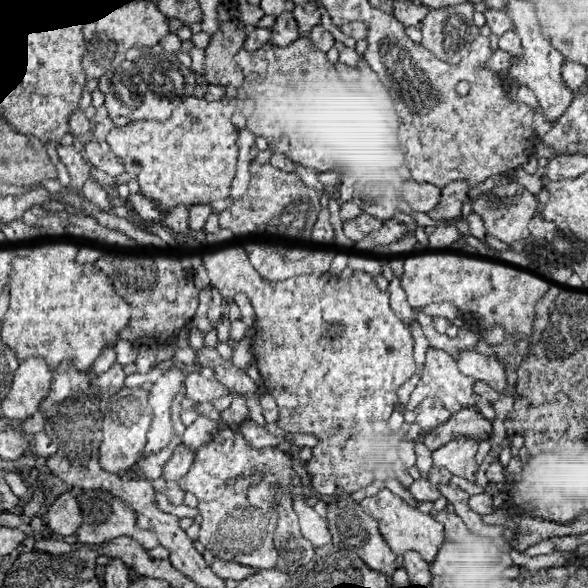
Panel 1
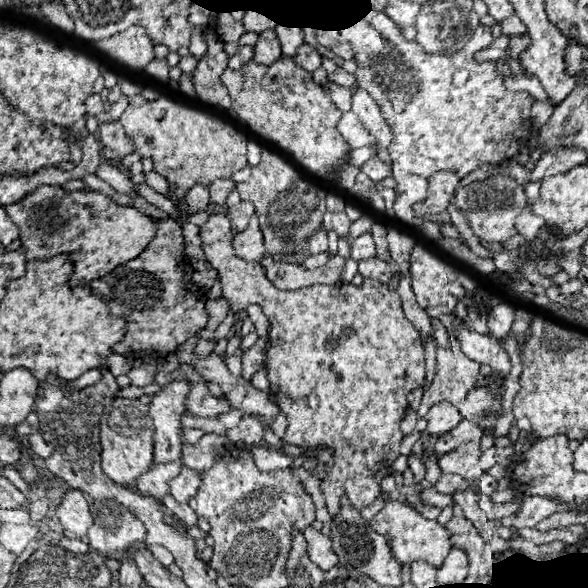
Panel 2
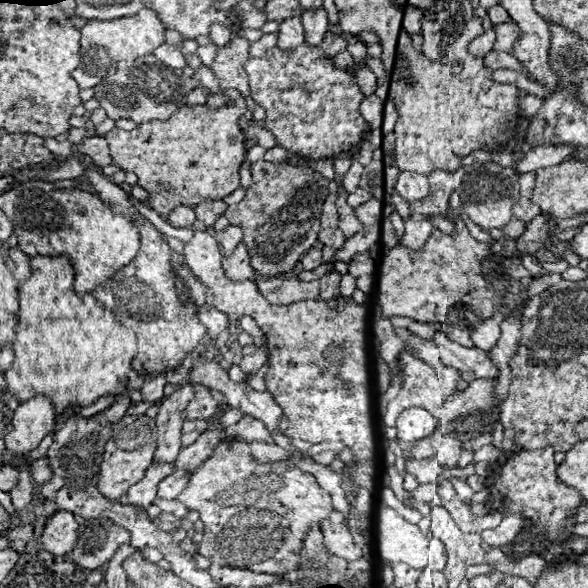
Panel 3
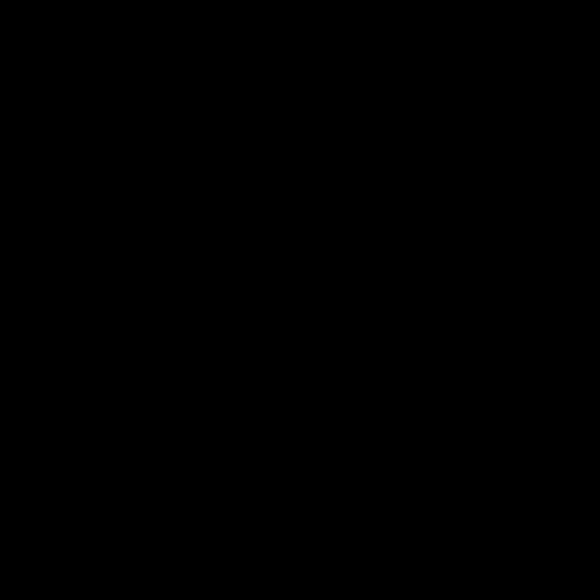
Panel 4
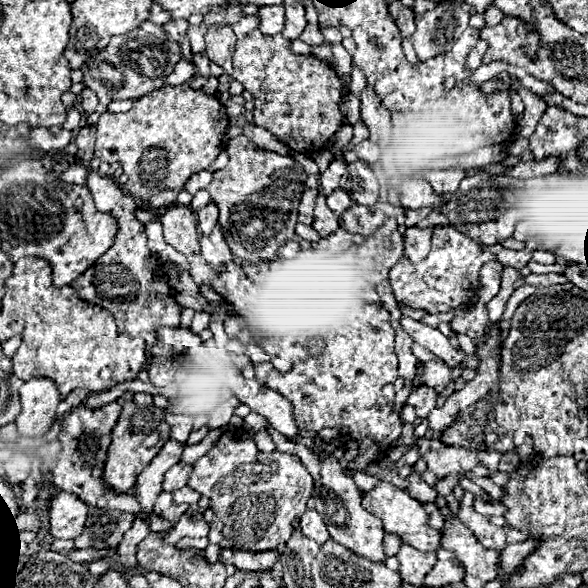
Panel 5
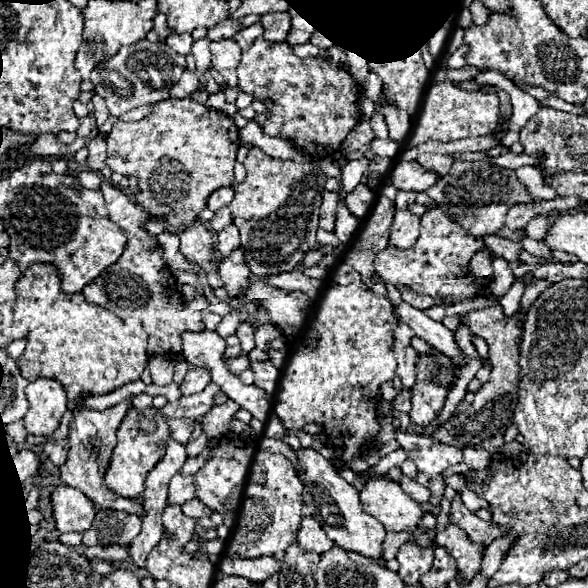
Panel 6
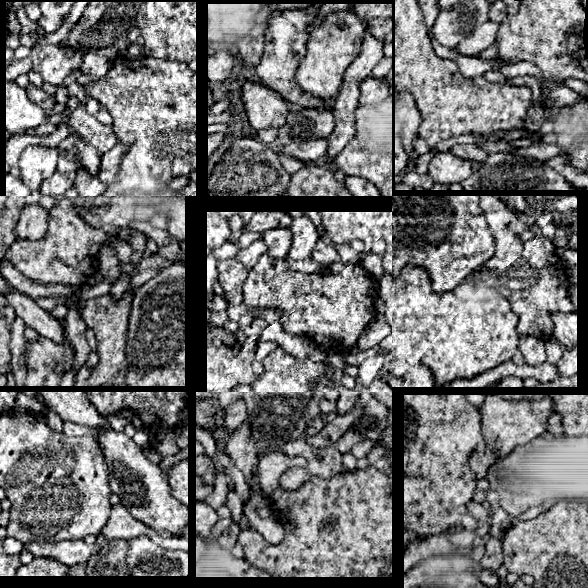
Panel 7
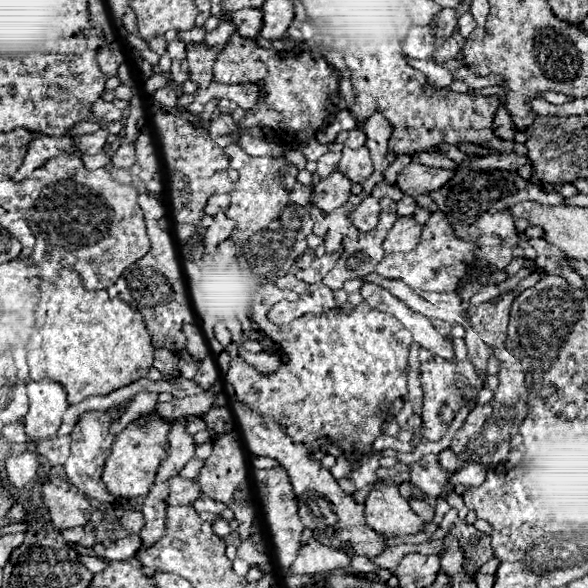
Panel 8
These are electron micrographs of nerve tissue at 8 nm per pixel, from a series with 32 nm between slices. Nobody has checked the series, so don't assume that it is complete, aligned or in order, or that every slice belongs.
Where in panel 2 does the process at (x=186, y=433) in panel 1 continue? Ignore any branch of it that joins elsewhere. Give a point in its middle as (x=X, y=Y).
(x=199, y=457)

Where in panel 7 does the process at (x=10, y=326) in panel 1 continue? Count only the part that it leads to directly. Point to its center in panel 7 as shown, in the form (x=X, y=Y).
(x=460, y=328)

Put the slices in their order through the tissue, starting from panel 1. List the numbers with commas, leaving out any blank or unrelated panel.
1, 2, 3, 5, 6, 7, 8

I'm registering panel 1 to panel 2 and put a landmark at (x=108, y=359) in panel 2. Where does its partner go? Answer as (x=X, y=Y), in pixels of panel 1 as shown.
(x=116, y=346)

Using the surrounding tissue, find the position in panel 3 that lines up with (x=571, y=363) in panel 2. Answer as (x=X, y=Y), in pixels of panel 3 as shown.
(x=565, y=374)

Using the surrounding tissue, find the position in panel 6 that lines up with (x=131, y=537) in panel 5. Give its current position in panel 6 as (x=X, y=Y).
(x=141, y=542)

